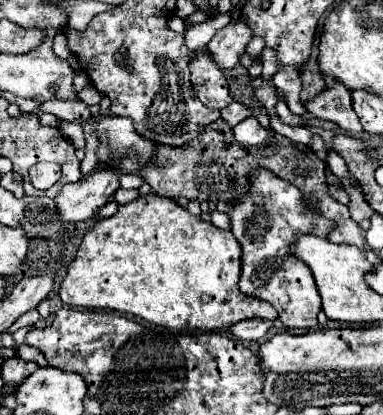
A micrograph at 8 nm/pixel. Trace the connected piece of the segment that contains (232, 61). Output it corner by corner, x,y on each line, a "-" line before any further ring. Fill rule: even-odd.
240,16
236,22
230,22
226,28
216,32
208,44
208,50
220,68
234,68
246,54
246,44
252,36
254,34
246,24
246,18

